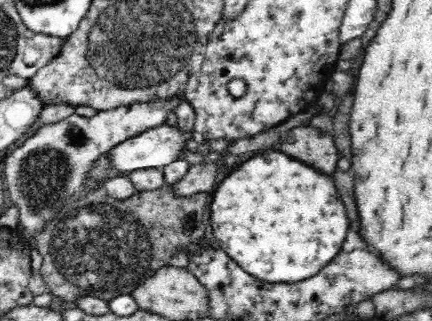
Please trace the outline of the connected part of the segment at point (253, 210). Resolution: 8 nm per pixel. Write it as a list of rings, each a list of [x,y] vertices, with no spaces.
[[[269,151],[249,161],[244,157],[242,163],[213,189],[210,224],[219,247],[229,253],[242,270],[267,283],[297,283],[313,277],[313,273],[319,273],[341,251],[349,229],[347,209],[341,199],[337,199],[333,179],[279,151]]]

